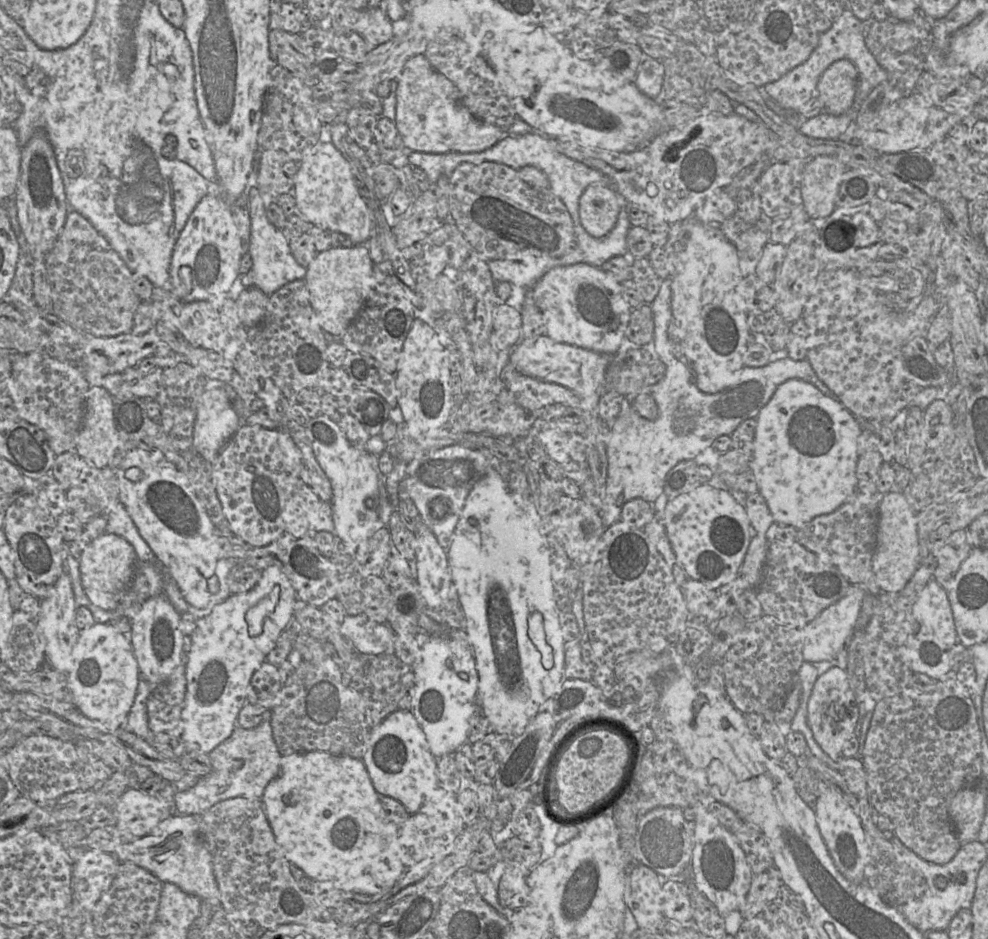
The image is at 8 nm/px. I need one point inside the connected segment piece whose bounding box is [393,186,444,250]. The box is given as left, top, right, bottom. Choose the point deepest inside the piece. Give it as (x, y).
(422, 220)

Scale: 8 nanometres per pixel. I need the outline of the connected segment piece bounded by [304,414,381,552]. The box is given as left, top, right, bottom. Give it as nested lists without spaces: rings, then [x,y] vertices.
[[[320,414],[309,418],[305,427],[307,439],[320,467],[332,486],[332,507],[335,534],[356,549],[381,525],[379,505],[379,474],[371,465],[371,455],[366,450],[352,445],[337,423]]]

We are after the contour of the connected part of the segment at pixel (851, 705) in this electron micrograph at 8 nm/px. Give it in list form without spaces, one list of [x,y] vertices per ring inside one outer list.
[[[833,665],[816,680],[807,706],[807,723],[820,748],[832,759],[842,757],[845,743],[853,736],[859,717],[857,697],[845,669]]]

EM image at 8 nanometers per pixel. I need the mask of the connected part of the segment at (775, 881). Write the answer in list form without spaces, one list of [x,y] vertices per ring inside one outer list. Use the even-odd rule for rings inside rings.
[[[774,866],[761,874],[753,875],[745,902],[739,910],[743,919],[761,916],[763,909],[775,899],[781,885],[780,874]]]

